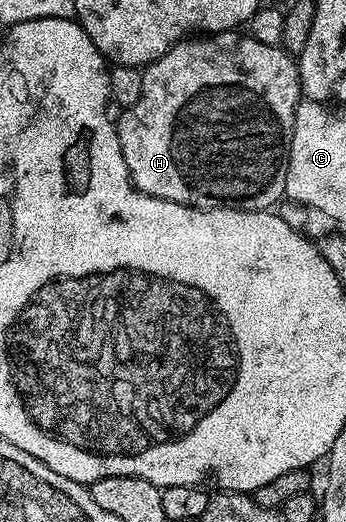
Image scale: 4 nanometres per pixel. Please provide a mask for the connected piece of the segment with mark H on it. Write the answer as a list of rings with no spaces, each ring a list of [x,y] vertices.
[[[238,30],[229,32],[216,32],[213,34],[198,34],[193,38],[179,40],[177,44],[172,45],[164,53],[159,60],[154,60],[151,64],[146,65],[142,69],[142,77],[144,78],[144,86],[140,89],[140,102],[136,102],[131,108],[125,109],[121,113],[122,117],[117,117],[116,127],[118,129],[118,141],[120,142],[120,150],[124,154],[124,162],[128,166],[128,174],[130,175],[130,183],[137,188],[139,192],[155,196],[161,200],[168,202],[176,202],[183,204],[189,208],[235,208],[236,210],[244,210],[245,212],[264,212],[273,209],[286,196],[286,175],[288,174],[288,162],[290,161],[290,143],[292,142],[292,130],[294,129],[294,119],[296,118],[296,110],[300,101],[303,99],[302,83],[298,77],[298,62],[291,53],[287,52],[281,46],[268,46],[264,42],[256,42],[256,38],[249,34],[243,34]]]

